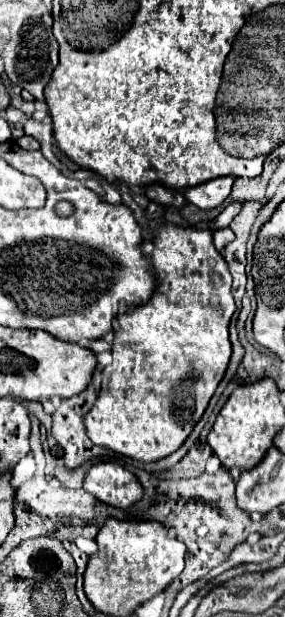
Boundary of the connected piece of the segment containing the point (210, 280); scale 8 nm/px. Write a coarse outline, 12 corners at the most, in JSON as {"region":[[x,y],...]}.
{"region":[[162,223],[84,417],[136,461],[180,449],[232,355],[212,233]]}

